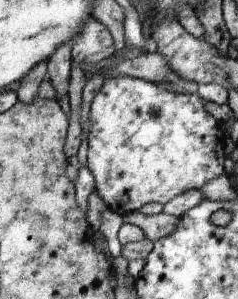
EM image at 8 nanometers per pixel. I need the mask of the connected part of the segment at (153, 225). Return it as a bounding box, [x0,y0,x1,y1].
[122,211,181,243]

